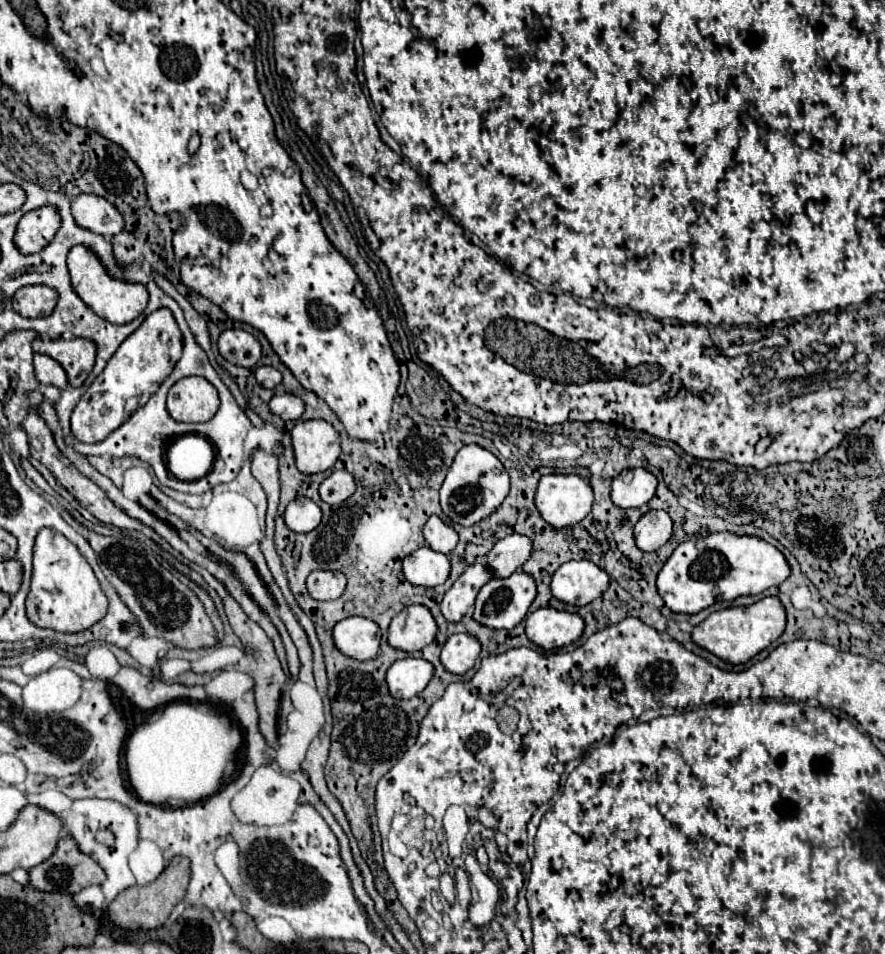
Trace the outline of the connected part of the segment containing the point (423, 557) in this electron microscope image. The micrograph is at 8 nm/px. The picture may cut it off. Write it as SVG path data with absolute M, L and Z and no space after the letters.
M421 546L403 560L403 574L411 584L437 586L449 578L451 560L447 554L435 552L429 546Z

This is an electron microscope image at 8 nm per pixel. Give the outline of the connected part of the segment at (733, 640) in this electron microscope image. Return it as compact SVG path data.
M765 596L753 602L751 606L733 606L713 612L701 624L695 626L693 642L731 664L743 664L751 660L755 654L759 654L763 648L767 648L773 640L777 640L783 634L785 624L787 614L781 600L775 596Z

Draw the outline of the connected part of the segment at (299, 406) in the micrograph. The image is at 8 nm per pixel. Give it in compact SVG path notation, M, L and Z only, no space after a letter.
M281 394L281 396L273 396L269 402L269 408L273 414L281 416L285 422L287 420L299 420L301 414L305 412L305 404L299 396L295 394Z

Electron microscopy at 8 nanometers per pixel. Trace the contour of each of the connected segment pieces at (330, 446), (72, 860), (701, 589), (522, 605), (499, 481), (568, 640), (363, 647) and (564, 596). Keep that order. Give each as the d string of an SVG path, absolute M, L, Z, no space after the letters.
M327 420L297 422L291 430L291 438L295 464L303 474L329 470L341 454L339 432Z
M63 836L57 844L57 850L53 852L53 856L49 860L45 860L43 864L35 866L29 870L31 876L31 886L37 890L45 890L45 892L59 892L59 894L77 894L87 886L95 886L95 884L103 884L107 874L101 870L101 866L87 854L83 854L77 846L77 842L71 836Z
M713 532L705 538L681 542L669 556L657 578L657 590L665 604L679 614L697 614L719 600L757 596L771 586L779 586L791 574L789 562L773 544L759 536Z
M515 570L509 578L491 578L477 594L473 618L489 628L497 630L511 630L515 628L527 614L533 598L535 598L535 580L531 574L523 570Z
M469 444L457 452L455 462L449 468L449 474L441 486L441 508L453 522L471 526L481 518L489 516L493 510L497 510L497 506L505 500L507 492L509 492L509 476L505 466L489 450L477 444Z
M547 606L537 608L527 616L525 634L533 644L545 650L555 650L573 644L583 634L583 628L585 622L579 614Z
M349 616L333 628L337 648L355 660L371 660L379 652L381 628L377 622L363 616Z
M571 560L557 568L551 592L557 600L573 606L585 606L609 588L609 574L591 560Z

